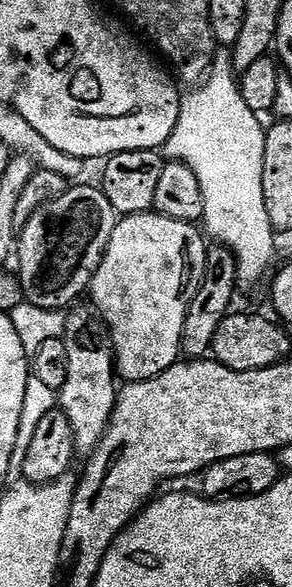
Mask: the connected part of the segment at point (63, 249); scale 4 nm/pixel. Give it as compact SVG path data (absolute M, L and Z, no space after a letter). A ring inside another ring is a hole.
M86 184L79 188L67 187L63 196L36 209L21 225L16 245L16 275L22 283L25 303L48 309L69 309L69 304L89 289L90 279L108 250L112 230L119 219L101 187L89 188Z

